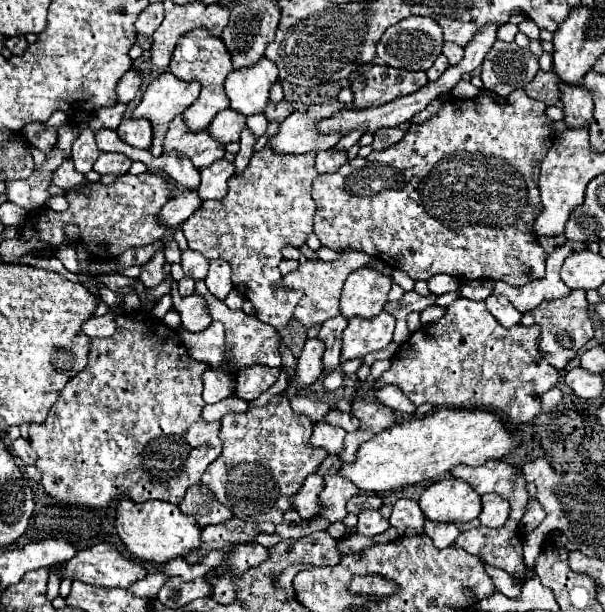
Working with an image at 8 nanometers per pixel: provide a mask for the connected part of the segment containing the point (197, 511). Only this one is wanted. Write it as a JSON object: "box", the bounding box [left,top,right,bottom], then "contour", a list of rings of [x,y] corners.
{"box":[178,485,234,527],"contour":[[[194,485],[188,489],[186,497],[178,505],[182,513],[190,515],[196,519],[198,527],[208,527],[208,525],[218,525],[222,521],[228,521],[234,517],[230,509],[226,509],[220,501],[212,499],[212,491],[208,491],[206,485]]]}

